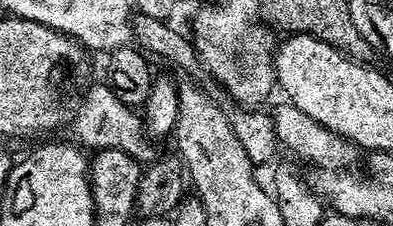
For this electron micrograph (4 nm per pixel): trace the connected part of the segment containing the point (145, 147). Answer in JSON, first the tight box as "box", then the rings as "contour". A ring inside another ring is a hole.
{"box":[70,85,157,165],"contour":[[[106,85],[88,89],[87,96],[84,97],[83,104],[80,105],[79,112],[76,113],[75,120],[71,123],[71,135],[70,138],[80,148],[95,147],[94,149],[99,151],[117,149],[129,153],[129,157],[138,159],[143,165],[152,162],[157,155],[154,145],[151,144],[154,142],[147,134],[140,112],[136,108],[117,101],[115,94]]]}

